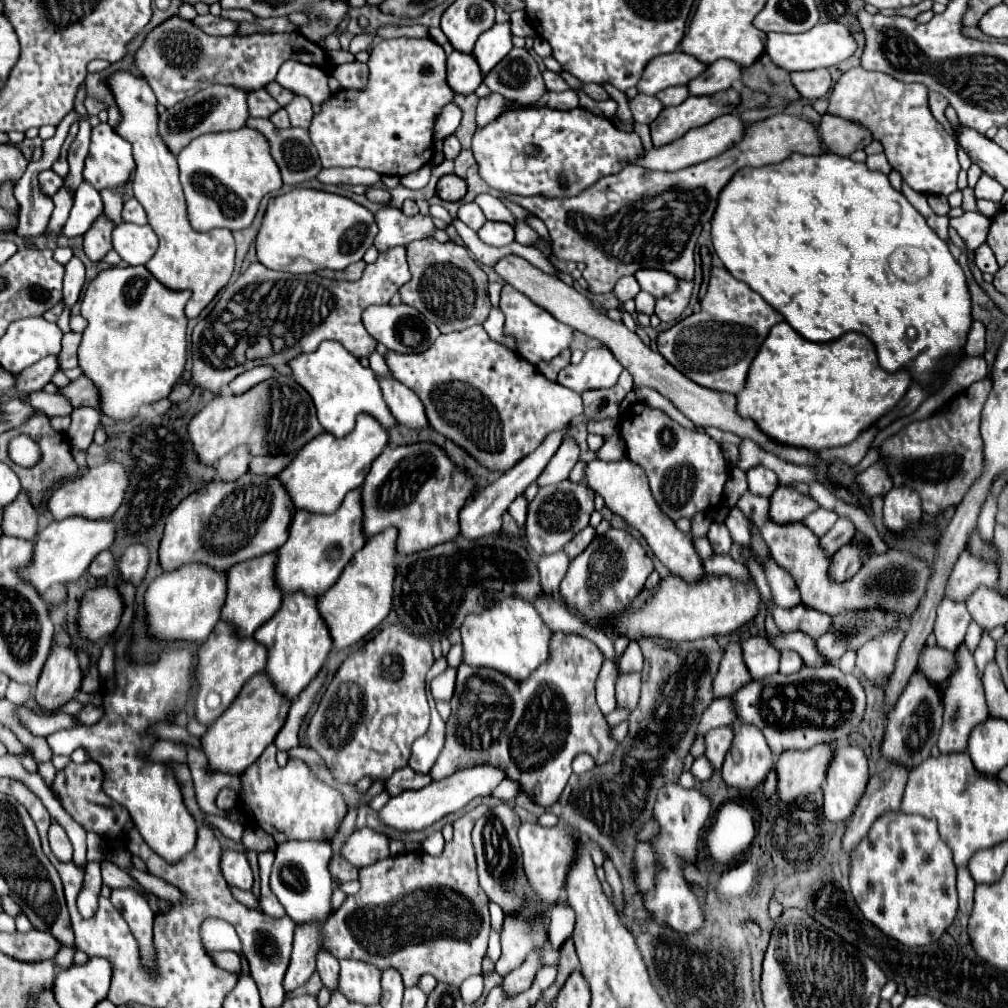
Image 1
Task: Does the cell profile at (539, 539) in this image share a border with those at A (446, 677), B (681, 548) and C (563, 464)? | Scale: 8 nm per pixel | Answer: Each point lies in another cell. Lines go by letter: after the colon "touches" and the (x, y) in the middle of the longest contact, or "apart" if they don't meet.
A: apart
B: touches (589, 487)
C: touches (553, 483)

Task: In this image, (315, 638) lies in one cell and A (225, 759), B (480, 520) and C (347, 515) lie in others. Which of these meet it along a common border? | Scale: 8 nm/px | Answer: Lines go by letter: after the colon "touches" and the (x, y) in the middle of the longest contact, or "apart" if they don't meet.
A: touches (275, 688)
B: apart
C: touches (301, 593)

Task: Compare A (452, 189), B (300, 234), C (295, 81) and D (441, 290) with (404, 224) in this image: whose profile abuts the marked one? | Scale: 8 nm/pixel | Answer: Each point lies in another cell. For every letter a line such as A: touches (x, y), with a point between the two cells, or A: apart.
A: apart
B: touches (377, 229)
C: apart
D: touches (428, 238)

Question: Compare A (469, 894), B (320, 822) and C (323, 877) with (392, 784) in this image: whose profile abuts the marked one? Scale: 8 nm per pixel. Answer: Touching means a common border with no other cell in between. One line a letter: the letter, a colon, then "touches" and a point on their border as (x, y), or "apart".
A: apart
B: apart
C: apart

